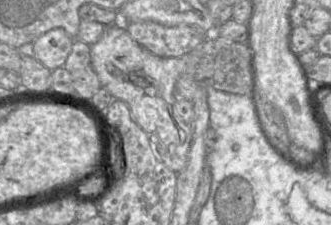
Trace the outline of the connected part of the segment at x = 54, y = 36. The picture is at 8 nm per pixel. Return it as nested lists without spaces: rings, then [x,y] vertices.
[[[62,28],[51,29],[33,42],[34,58],[51,71],[63,67],[72,50],[74,38]]]

